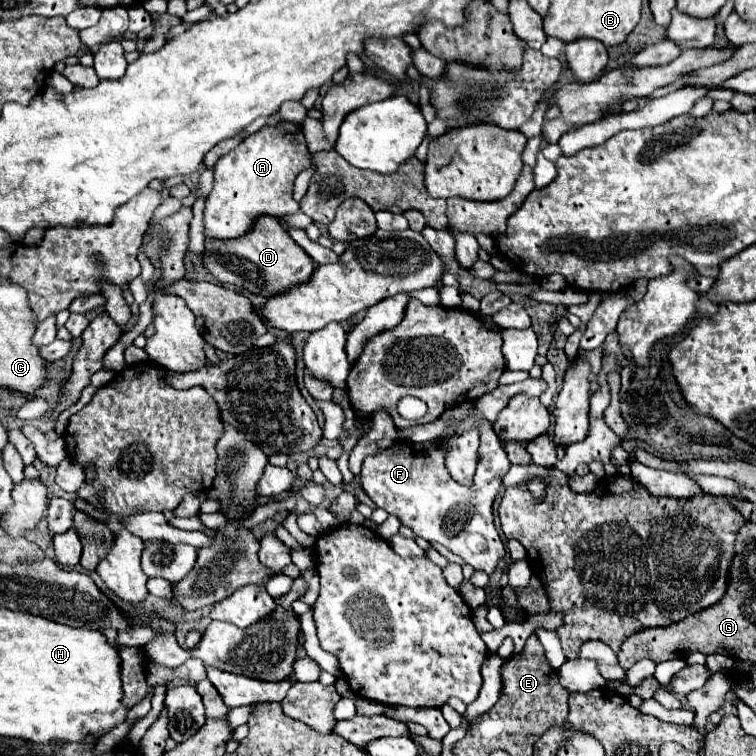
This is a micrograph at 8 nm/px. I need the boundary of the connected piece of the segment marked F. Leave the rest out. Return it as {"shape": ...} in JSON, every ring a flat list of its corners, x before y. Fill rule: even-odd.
{"shape":[[476,407,466,419,462,419,456,429,444,437,438,437,428,443,410,443,396,441,388,449,380,449,374,455,366,457,362,463,362,487,376,507,396,515,402,525,410,527,416,537,422,537,430,543,440,543,458,557,462,557,476,571,492,575,506,555,506,547,494,527,492,503,502,487,502,479,510,469,510,461,496,437,492,423,484,421],[476,427,480,431,480,449,478,449,478,469,472,485,460,485,452,479,444,465,444,453,448,453,448,441,460,433]]}

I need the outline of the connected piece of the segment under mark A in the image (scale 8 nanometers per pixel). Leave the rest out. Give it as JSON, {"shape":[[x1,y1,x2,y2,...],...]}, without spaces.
{"shape":[[284,121,248,135,236,149,220,157,214,167,214,187,204,207,204,237,236,239,248,233,264,215,282,217,300,211,300,205,292,199,292,187,296,175,308,167,308,147,300,125]]}

